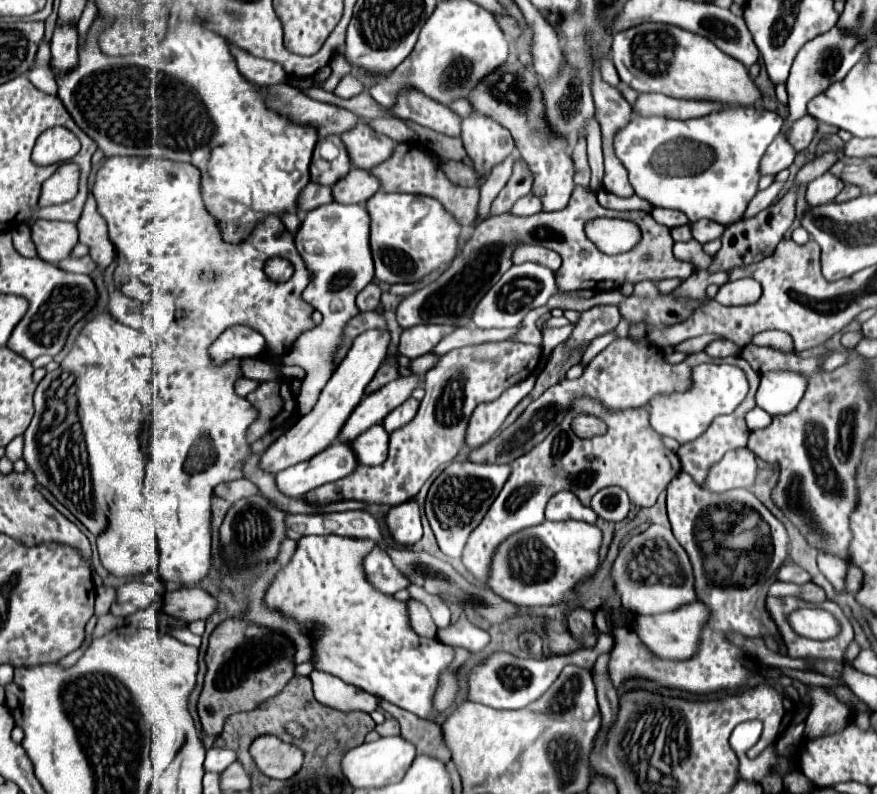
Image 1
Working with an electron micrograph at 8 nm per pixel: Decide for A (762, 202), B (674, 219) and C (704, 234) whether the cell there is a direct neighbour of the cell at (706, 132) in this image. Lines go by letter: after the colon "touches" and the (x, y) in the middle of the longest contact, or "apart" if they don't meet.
A: touches (749, 203)
B: touches (676, 210)
C: touches (709, 219)

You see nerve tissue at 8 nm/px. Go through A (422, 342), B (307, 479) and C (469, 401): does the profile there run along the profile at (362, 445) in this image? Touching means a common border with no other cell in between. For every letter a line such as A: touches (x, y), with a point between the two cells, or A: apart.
A: apart
B: touches (356, 453)
C: touches (386, 457)

